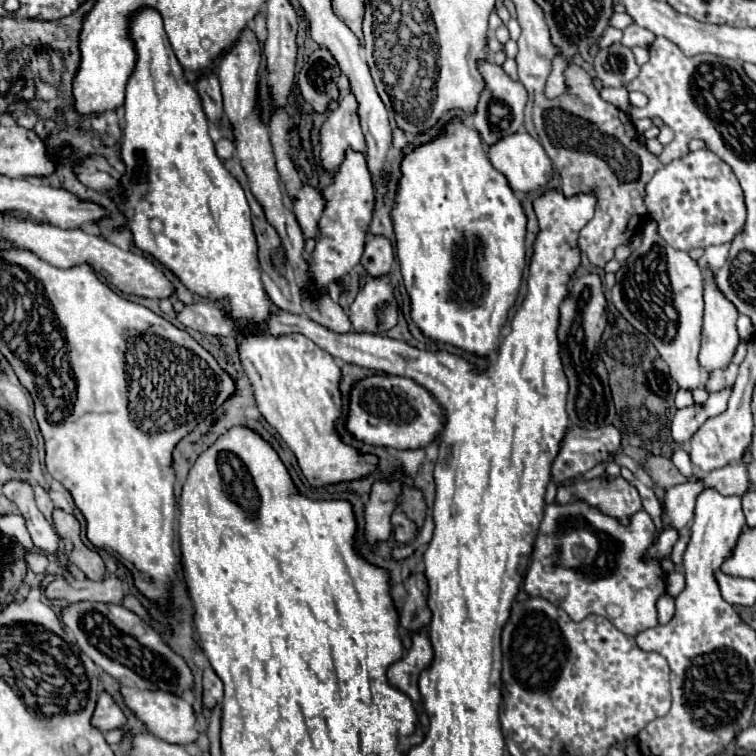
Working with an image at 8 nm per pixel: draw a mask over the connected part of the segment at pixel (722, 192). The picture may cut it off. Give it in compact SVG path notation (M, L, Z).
M708 149L692 151L662 167L648 183L646 207L668 245L684 251L732 241L746 217L744 193L736 175Z

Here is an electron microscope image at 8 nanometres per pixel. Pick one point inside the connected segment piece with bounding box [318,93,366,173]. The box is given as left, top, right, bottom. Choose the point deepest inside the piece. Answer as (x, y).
(341, 130)

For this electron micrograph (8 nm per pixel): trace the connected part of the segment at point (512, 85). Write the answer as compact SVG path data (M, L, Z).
M480 61L480 73L486 81L486 89L480 95L480 103L478 103L476 113L472 115L470 125L478 131L482 143L490 147L490 145L498 143L500 139L504 139L508 135L514 135L522 129L522 125L524 125L524 105L526 105L528 93L526 93L524 85L520 81L512 81L504 73L504 69L494 65L492 61Z

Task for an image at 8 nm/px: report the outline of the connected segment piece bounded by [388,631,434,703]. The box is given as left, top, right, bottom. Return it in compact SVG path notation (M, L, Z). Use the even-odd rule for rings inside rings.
M426 631L412 633L412 647L406 651L406 655L396 661L388 669L388 681L406 693L414 703L420 701L420 691L418 691L418 677L420 673L432 663L434 649L430 643L430 637Z

